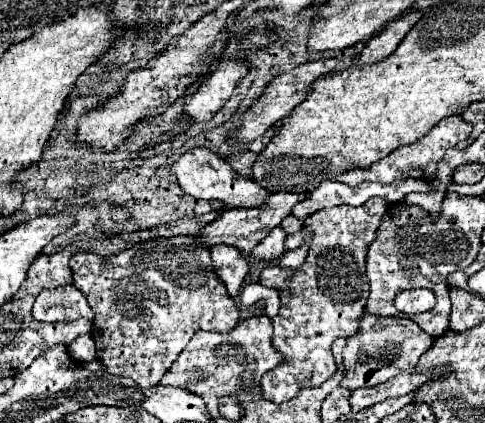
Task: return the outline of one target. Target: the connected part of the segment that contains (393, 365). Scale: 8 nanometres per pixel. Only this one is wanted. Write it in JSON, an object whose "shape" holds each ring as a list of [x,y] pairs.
{"shape":[[[365,311],[359,321],[359,329],[355,337],[349,337],[343,349],[345,375],[341,387],[349,391],[359,387],[375,387],[399,375],[401,371],[411,371],[417,365],[419,357],[431,347],[431,343],[433,337],[429,333],[423,333],[423,329],[419,329],[419,325],[411,319],[377,317]]]}

